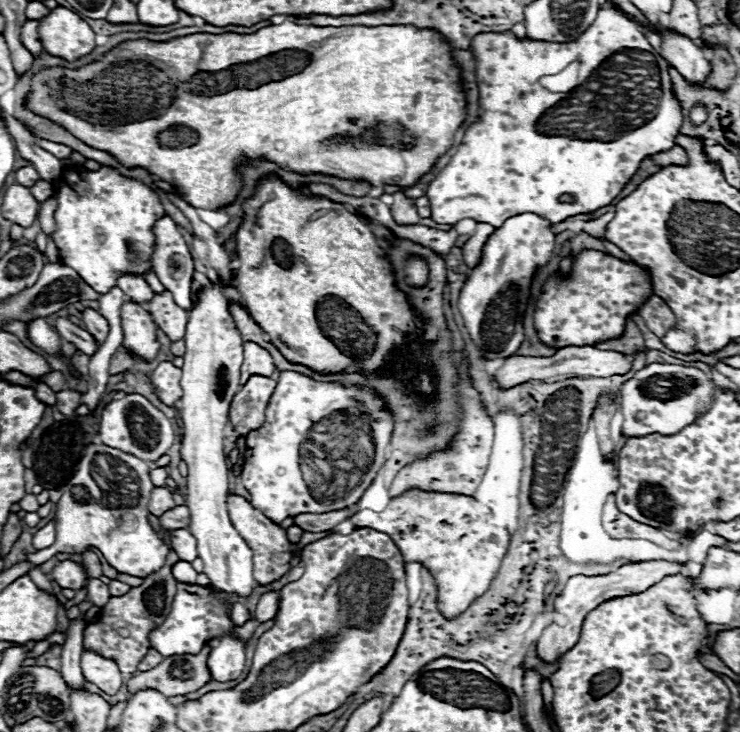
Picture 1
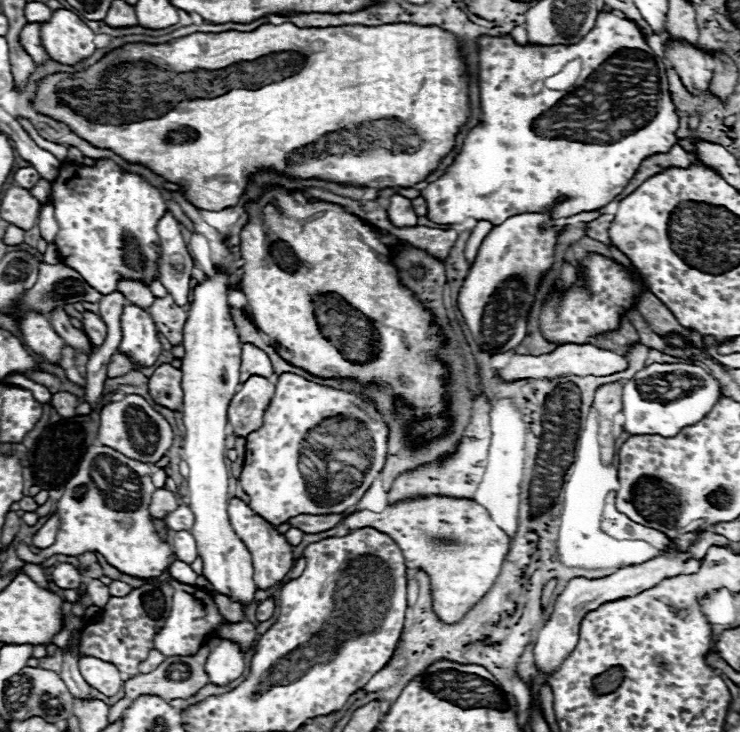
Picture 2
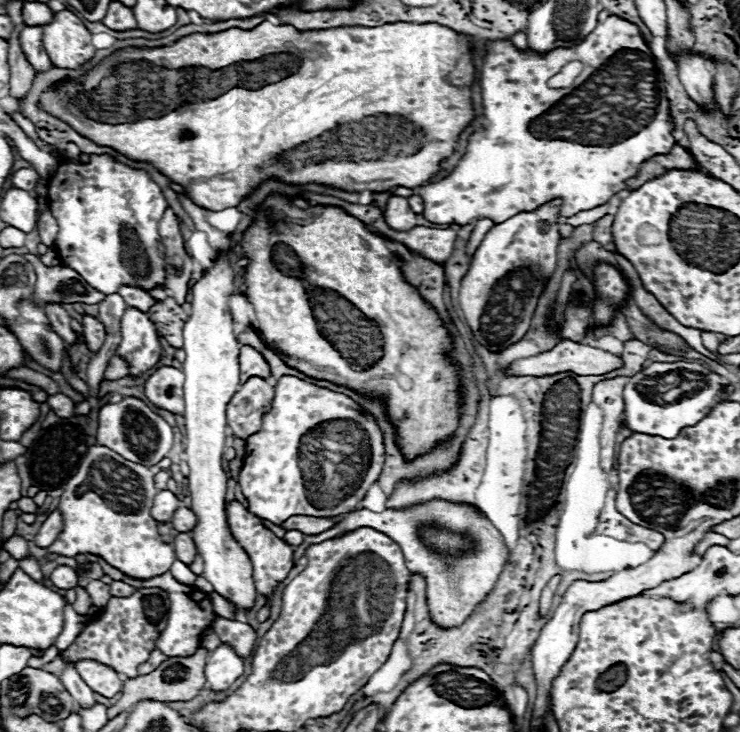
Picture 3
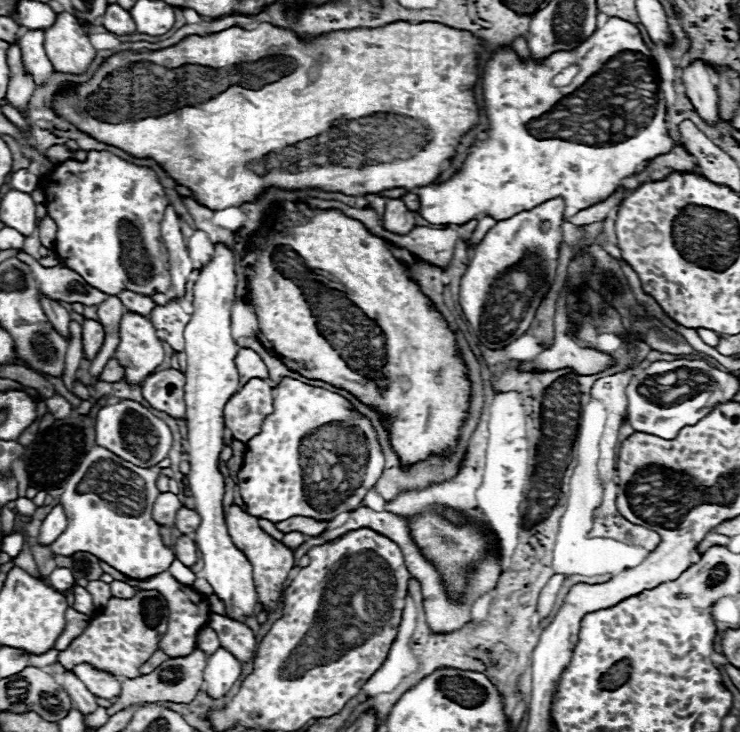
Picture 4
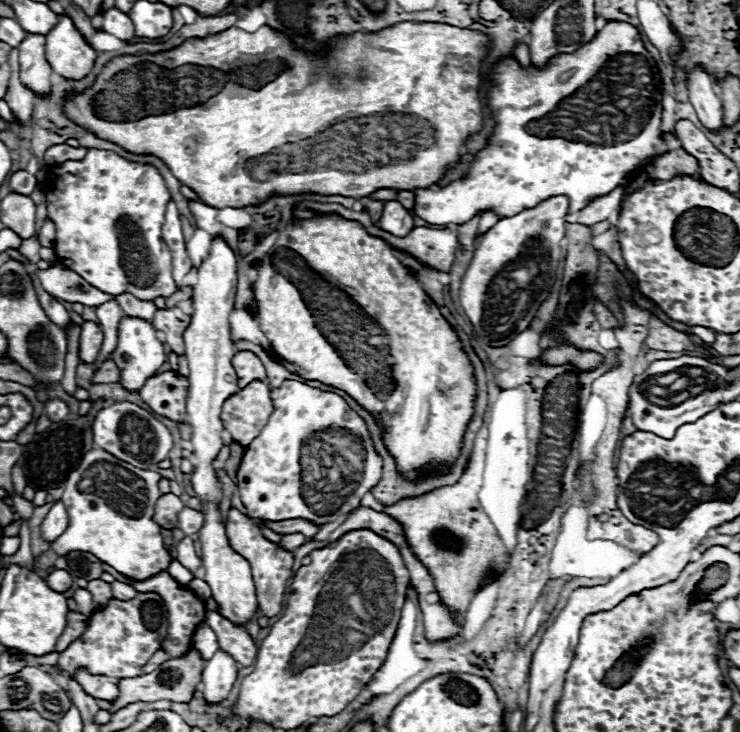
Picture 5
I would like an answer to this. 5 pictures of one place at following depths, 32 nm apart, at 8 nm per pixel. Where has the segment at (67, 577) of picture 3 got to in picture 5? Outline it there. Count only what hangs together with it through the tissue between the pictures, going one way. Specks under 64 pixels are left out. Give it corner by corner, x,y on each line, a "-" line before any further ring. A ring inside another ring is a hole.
52,570
46,578
46,584
50,584
50,588
54,588
54,592
68,592
72,586
72,576
66,570

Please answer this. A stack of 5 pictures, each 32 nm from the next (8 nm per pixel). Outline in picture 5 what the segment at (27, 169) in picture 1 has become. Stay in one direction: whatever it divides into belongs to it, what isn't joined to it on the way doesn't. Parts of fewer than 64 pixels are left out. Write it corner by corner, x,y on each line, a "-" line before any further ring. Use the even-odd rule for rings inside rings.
18,170
10,176
8,186
12,192
26,192
26,196
30,196
32,190
36,188
36,176
26,170

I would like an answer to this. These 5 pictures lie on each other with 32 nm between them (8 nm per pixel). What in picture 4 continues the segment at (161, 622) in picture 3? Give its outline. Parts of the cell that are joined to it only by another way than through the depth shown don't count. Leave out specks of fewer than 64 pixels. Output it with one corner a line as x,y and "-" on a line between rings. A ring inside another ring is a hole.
138,590
134,598
128,600
110,598
104,608
94,612
88,628
58,654
58,662
66,670
74,670
78,664
94,664
94,668
110,672
112,676
136,678
140,676
140,666
158,650
158,642
166,634
166,624
168,608
158,592

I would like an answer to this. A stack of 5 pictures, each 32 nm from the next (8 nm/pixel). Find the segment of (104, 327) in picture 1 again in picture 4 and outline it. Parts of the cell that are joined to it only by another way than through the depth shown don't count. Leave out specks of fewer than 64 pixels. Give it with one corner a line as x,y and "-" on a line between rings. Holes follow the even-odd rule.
84,320
82,322
82,348
84,348
84,358
94,360
98,354
98,348
104,342
104,330
102,324
96,320

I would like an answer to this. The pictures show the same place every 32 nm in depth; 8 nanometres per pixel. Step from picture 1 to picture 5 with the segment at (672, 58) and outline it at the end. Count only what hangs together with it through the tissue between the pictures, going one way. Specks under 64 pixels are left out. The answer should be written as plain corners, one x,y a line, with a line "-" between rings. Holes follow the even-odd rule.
696,70
688,78
688,92
690,92
690,102
702,126
706,126
710,132
720,132
724,126
724,114
710,76

